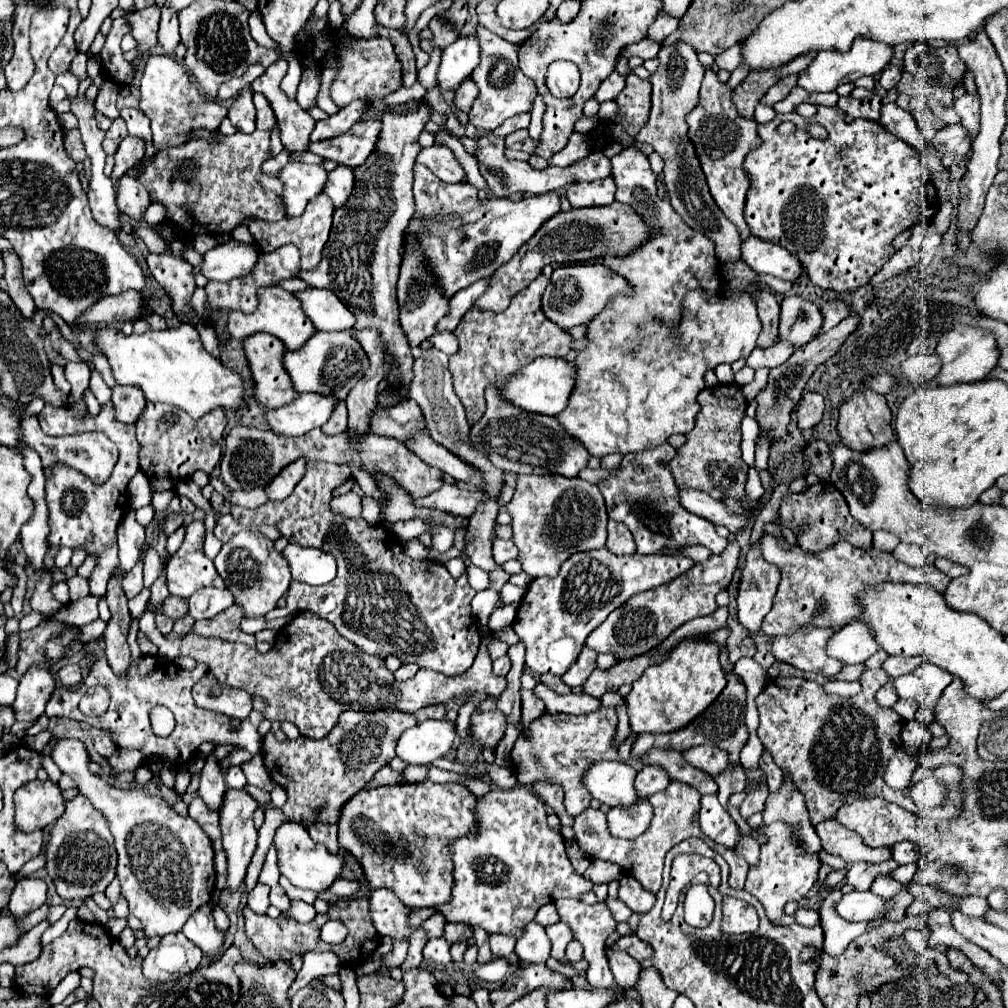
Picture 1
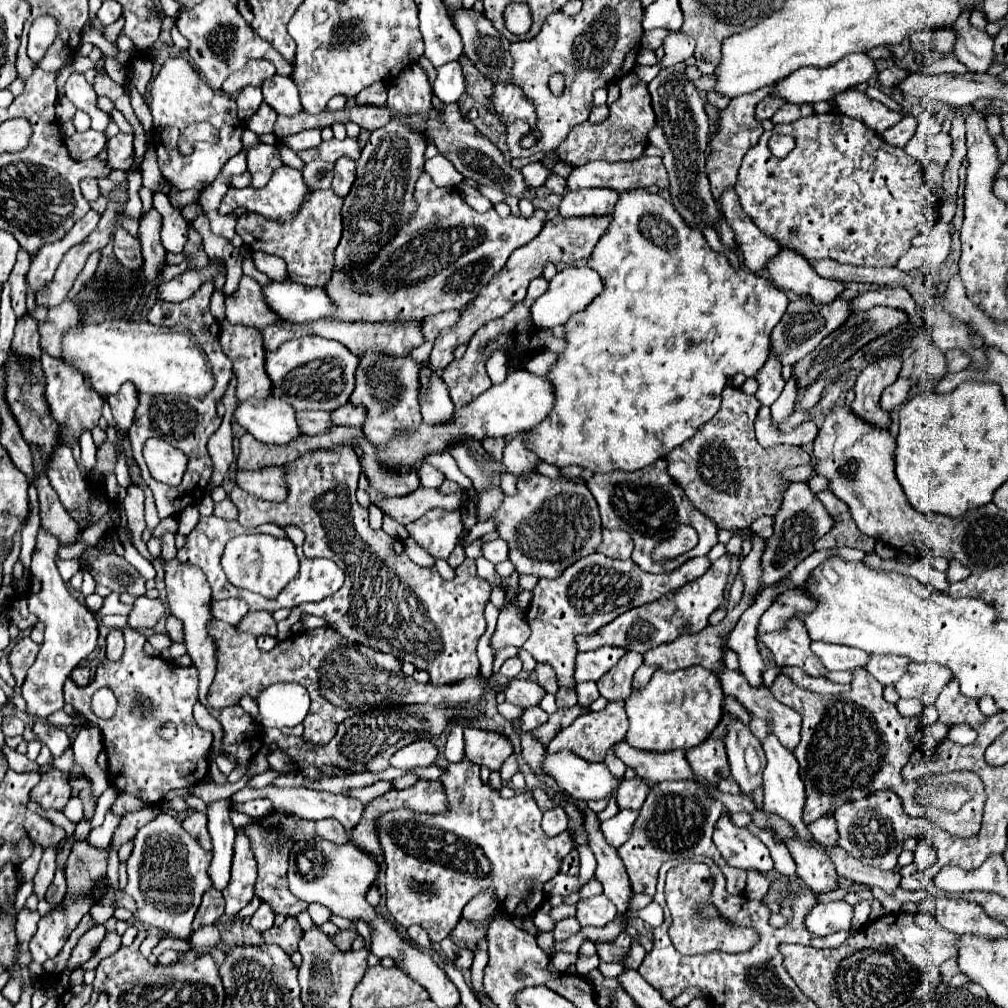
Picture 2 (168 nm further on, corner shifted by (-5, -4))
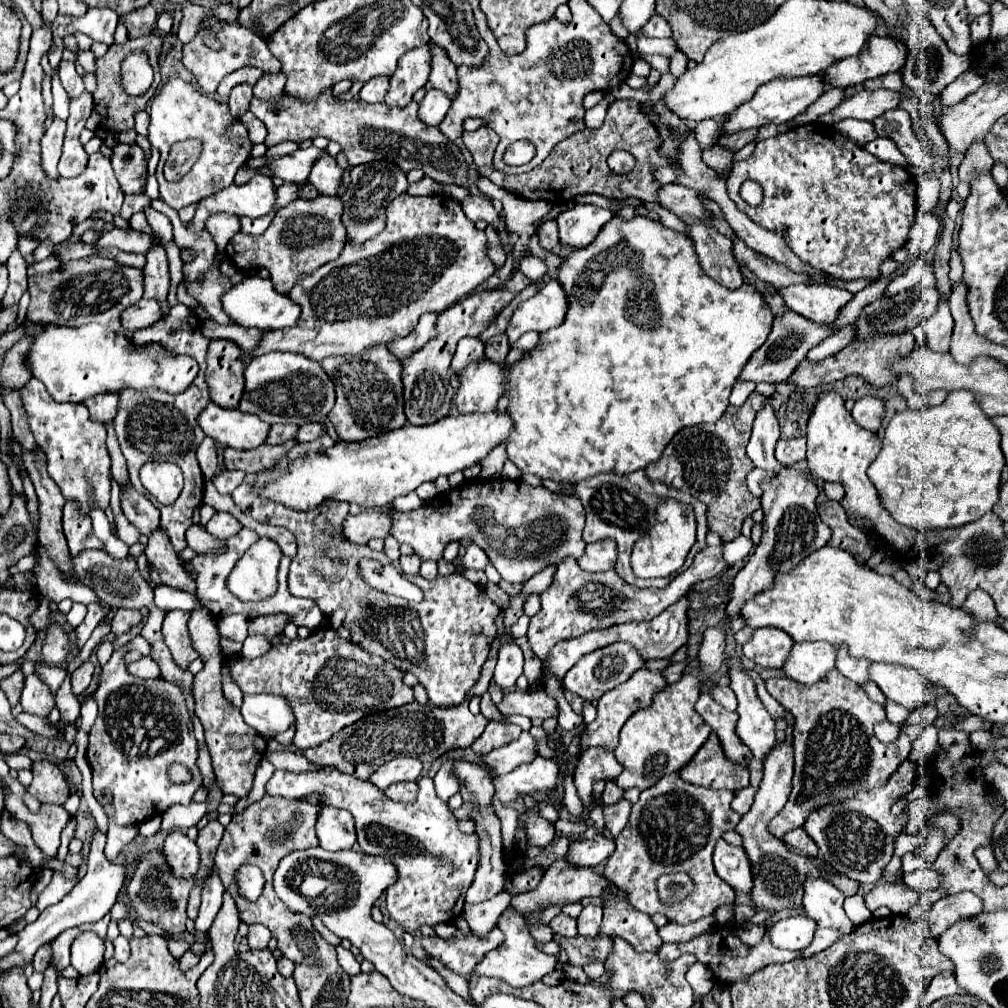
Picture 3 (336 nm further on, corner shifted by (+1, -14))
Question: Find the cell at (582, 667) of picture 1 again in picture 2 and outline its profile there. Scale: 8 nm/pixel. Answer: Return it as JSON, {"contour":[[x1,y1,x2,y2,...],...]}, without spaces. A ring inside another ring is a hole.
{"contour":[[600,646,592,652,580,652,576,656,576,682,584,680,600,680,610,668,618,664,618,660,626,654,626,648,618,646]]}

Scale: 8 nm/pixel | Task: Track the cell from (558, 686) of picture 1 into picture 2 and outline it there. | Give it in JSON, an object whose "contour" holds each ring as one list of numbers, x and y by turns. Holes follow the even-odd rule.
{"contour":[[536,664,536,676,538,676,538,682,546,688,546,692,550,692,550,694,558,692,556,676,554,676,554,670,550,668,550,664]]}

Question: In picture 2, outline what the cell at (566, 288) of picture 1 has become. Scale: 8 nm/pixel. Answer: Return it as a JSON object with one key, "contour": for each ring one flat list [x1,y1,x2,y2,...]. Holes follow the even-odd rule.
{"contour":[[566,266,550,280,548,290,532,304,530,320,536,330,564,324,574,312,580,312,582,308,586,308,586,304,590,304,590,300,594,300,598,292,602,292,602,280,594,270,590,270,588,266]]}

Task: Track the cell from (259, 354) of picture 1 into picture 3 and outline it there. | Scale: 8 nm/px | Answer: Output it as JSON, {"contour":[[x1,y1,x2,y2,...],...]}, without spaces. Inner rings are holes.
{"contour":[[210,340,206,382,212,402,224,408,238,408,244,394,244,352,234,342]]}

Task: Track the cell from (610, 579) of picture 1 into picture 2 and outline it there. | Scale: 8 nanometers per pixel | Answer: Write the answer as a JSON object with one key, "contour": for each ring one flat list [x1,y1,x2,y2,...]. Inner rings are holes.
{"contour":[[598,552,574,562,570,568,562,572,562,576,554,580,538,580,534,588,532,604,526,612,526,620,530,624,530,638,524,642,524,650,528,650,536,662,550,664,556,670,558,686,572,688,574,682,574,658,578,654,574,638,578,634,594,634,604,624,612,622,616,616,638,608,642,604,654,602,670,590,676,590,694,578,702,576,710,568,708,556,692,558,684,562,676,572,666,574,648,574,642,572,632,560,610,560]]}

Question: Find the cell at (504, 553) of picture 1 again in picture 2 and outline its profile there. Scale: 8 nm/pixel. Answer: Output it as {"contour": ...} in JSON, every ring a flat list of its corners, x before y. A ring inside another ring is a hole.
{"contour":[[492,540,492,542,484,542,482,544,482,556,486,560,490,560,492,564,498,564,502,560,508,560,508,548,504,540]]}

